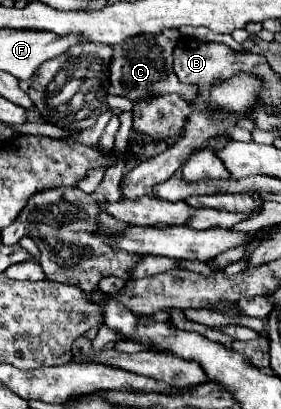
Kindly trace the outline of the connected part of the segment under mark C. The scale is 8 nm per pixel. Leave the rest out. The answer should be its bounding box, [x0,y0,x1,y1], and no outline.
[109,30,197,102]

